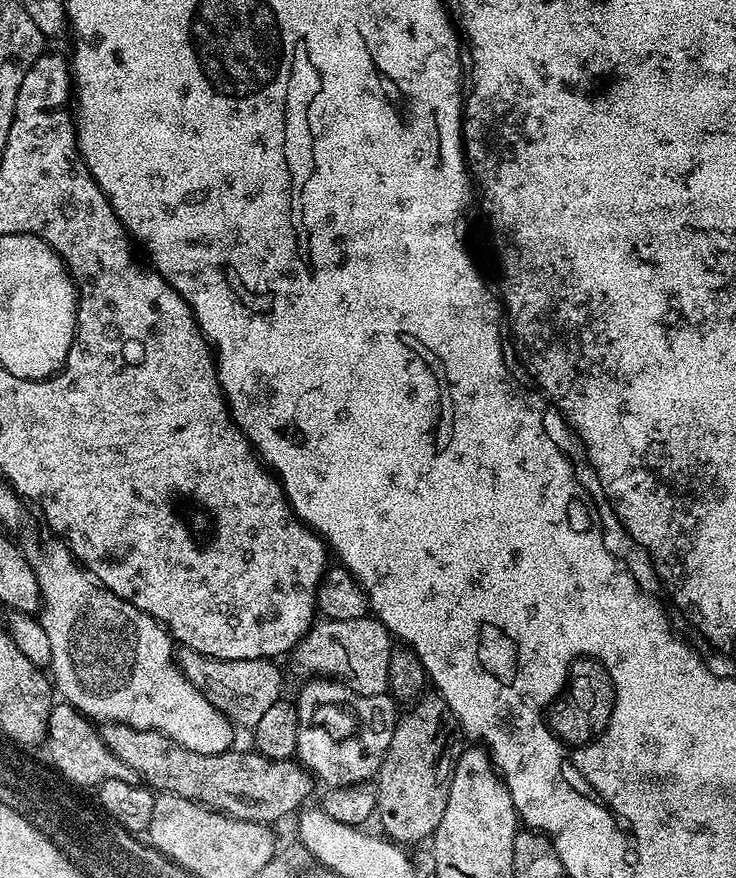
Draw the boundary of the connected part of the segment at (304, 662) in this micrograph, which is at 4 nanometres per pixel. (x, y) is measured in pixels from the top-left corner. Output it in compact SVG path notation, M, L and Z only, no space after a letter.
M371 615L349 620L321 619L313 623L303 640L292 649L290 659L300 676L338 680L359 696L383 696L389 691L388 675L393 645L392 633Z

